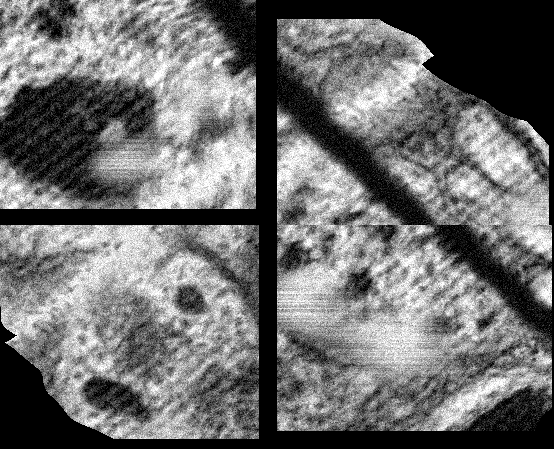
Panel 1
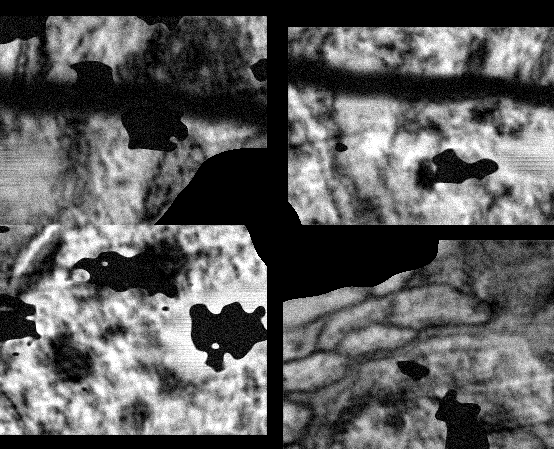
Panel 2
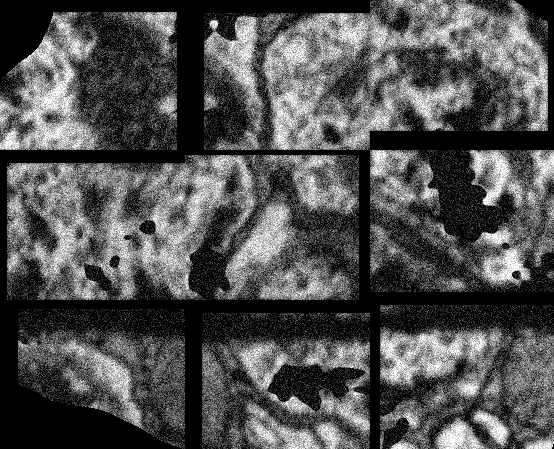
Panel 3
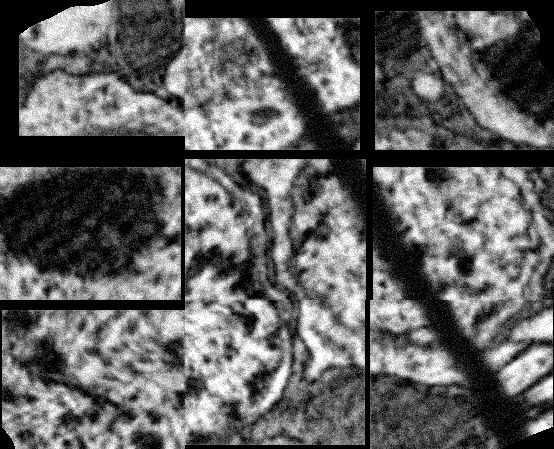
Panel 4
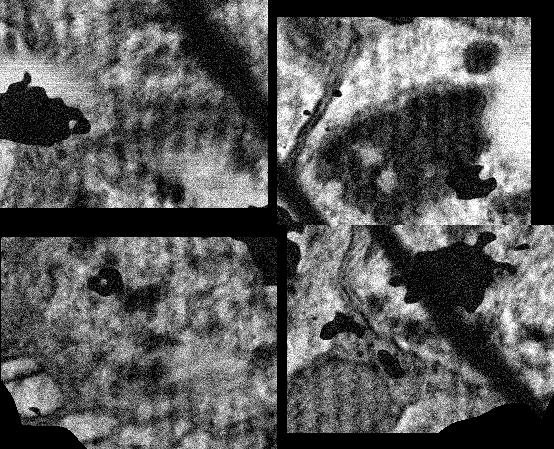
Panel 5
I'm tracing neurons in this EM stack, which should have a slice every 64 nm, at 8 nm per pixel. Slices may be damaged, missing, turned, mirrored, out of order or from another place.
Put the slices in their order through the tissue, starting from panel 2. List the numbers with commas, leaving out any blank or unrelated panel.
2, 3, 5, 1, 4

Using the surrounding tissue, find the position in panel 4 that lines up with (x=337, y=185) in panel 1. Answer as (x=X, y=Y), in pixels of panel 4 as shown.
(x=345, y=270)

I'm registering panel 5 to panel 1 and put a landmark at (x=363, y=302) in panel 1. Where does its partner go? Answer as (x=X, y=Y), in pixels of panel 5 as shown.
(x=154, y=177)

